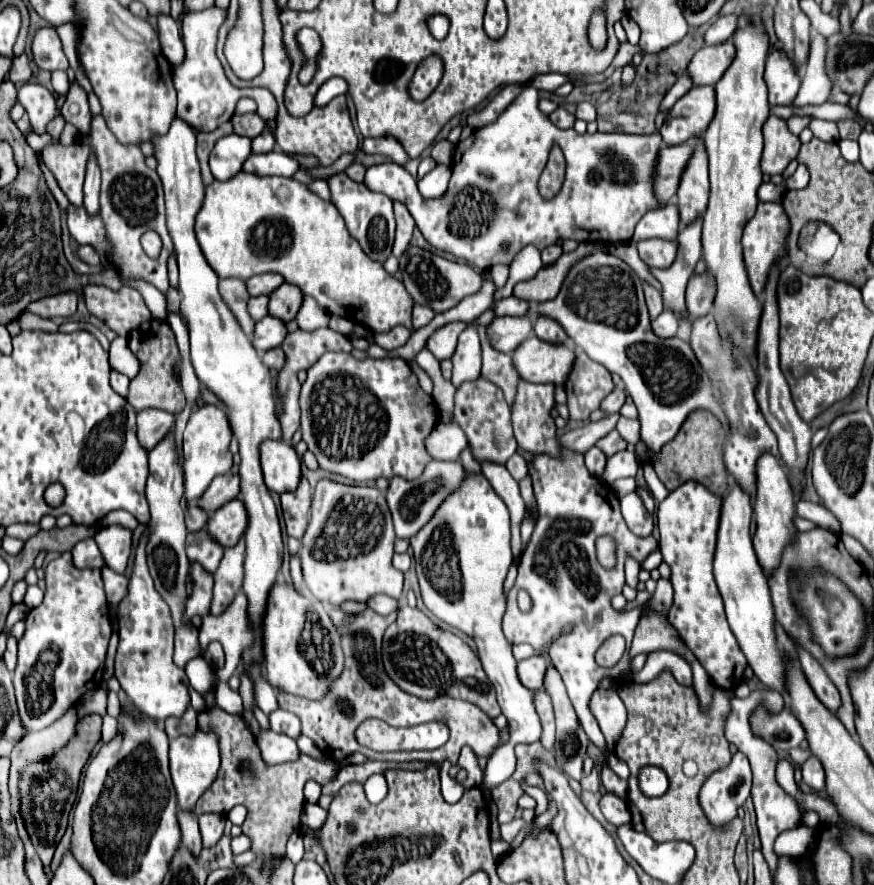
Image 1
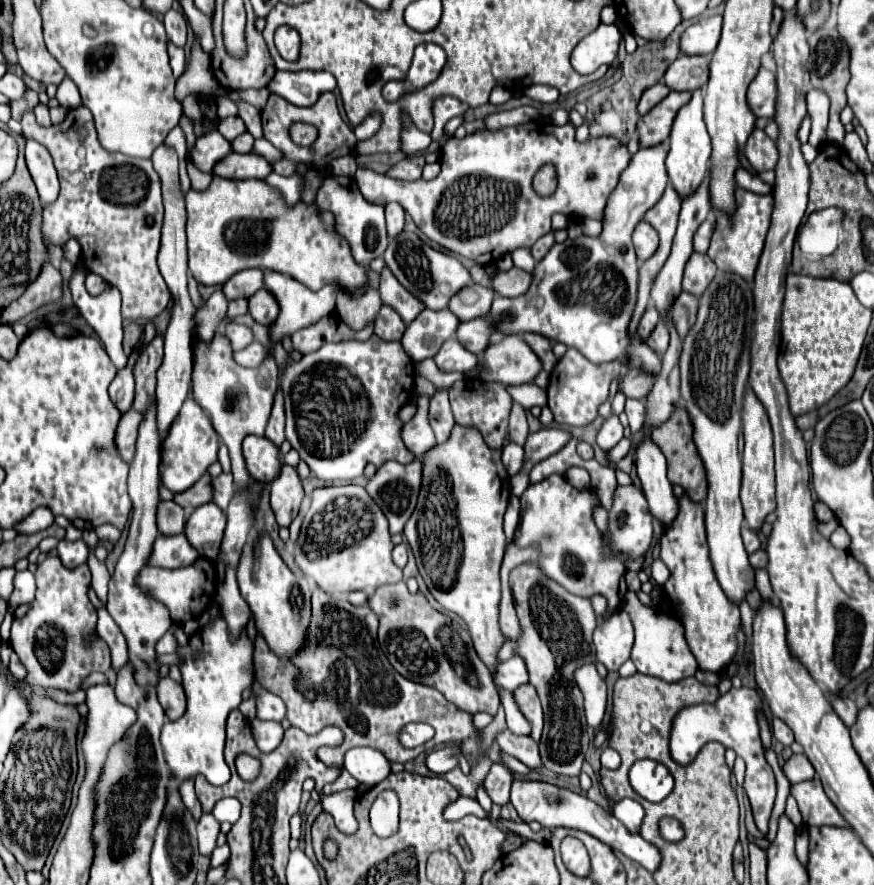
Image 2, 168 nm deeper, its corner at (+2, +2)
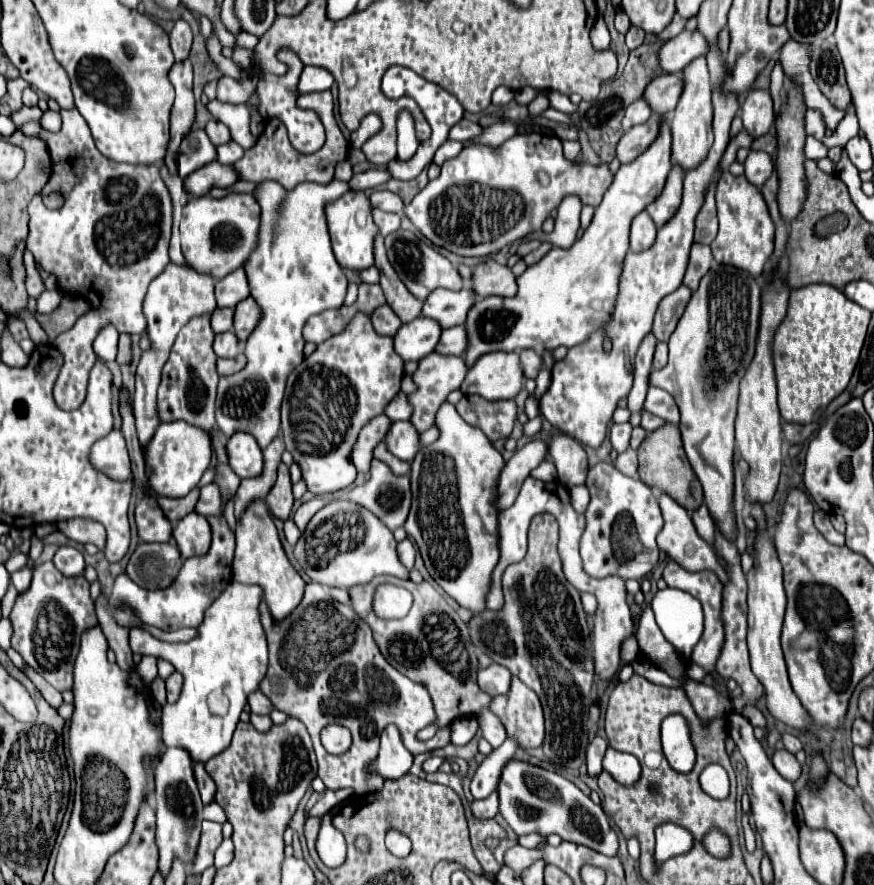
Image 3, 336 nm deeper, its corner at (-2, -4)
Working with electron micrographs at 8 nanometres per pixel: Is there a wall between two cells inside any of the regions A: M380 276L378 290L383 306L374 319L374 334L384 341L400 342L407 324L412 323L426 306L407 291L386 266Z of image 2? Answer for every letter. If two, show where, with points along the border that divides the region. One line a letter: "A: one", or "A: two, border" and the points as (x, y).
A: two, border (383, 306), (385, 304), (390, 306), (406, 324)

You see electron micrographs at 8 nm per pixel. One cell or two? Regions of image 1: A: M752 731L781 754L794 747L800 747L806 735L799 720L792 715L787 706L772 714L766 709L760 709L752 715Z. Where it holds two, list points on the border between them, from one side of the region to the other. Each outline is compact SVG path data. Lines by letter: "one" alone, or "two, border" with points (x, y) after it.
A: one

